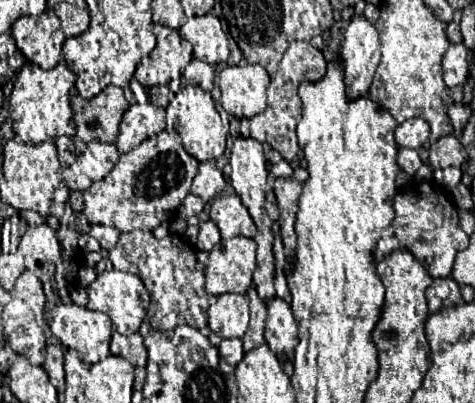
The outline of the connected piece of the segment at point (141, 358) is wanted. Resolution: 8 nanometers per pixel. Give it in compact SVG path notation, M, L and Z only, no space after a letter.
M113 332L111 354L127 358L133 366L145 366L147 362L147 348L143 346L143 338L139 332L131 336L121 336L119 332Z

